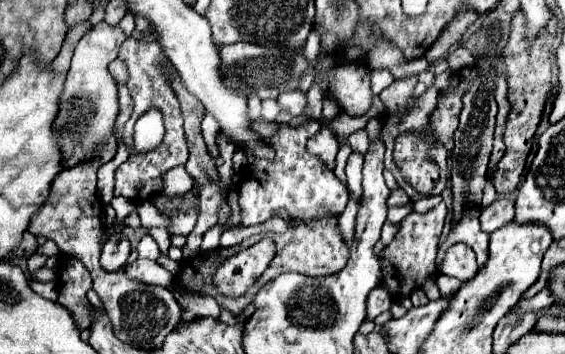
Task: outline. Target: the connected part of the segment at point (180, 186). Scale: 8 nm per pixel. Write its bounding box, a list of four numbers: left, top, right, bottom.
[163,166,191,196]

